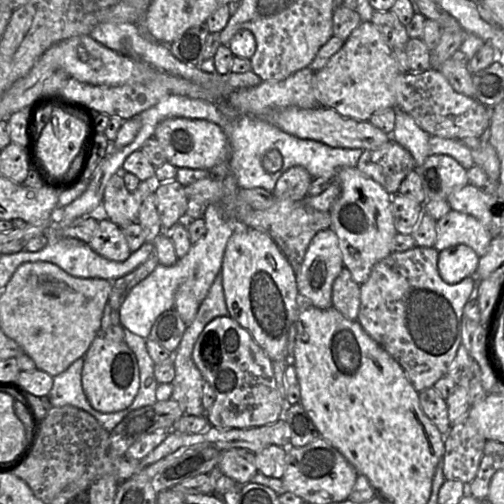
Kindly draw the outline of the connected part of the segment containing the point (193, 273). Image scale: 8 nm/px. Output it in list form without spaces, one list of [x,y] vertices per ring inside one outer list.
[[[208,204],[206,206],[203,219],[205,221],[206,233],[198,242],[192,244],[190,250],[184,257],[179,258],[176,263],[171,266],[159,264],[146,278],[136,284],[129,291],[119,307],[119,323],[124,329],[147,339],[156,318],[163,312],[169,309],[174,309],[174,295],[177,288],[182,283],[188,283],[192,287],[194,295],[199,302],[202,302],[202,300],[206,297],[217,274],[221,271],[223,256],[229,238],[238,228],[249,227],[244,226],[240,221],[236,221],[235,218],[227,217],[224,207],[220,204]]]

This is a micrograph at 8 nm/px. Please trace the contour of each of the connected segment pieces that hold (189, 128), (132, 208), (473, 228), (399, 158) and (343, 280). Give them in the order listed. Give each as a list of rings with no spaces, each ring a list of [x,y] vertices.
[[[183,117],[167,118],[156,126],[153,138],[163,148],[167,162],[177,168],[210,170],[229,160],[230,142],[226,132],[208,120]]]
[[[122,173],[114,174],[104,190],[102,200],[106,218],[125,227],[136,221],[140,205],[134,197],[134,191],[126,188]]]
[[[456,210],[449,211],[436,221],[436,241],[438,252],[454,245],[464,244],[483,257],[491,243],[492,235],[475,217]]]
[[[393,140],[377,149],[364,150],[356,168],[367,177],[379,183],[389,194],[396,195],[401,182],[416,169],[415,161],[408,150]]]
[[[343,268],[333,282],[332,308],[345,318],[357,321],[360,308],[360,285],[352,279],[346,268]]]

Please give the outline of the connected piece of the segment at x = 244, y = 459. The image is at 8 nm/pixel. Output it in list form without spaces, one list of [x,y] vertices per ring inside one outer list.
[[[244,448],[223,450],[217,467],[237,484],[244,485],[257,472],[255,453]]]

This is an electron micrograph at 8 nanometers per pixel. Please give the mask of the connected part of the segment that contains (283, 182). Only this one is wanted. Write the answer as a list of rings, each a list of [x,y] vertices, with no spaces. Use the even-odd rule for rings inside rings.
[[[293,166],[280,176],[272,193],[276,199],[301,201],[308,195],[312,180],[312,176],[304,167]]]

